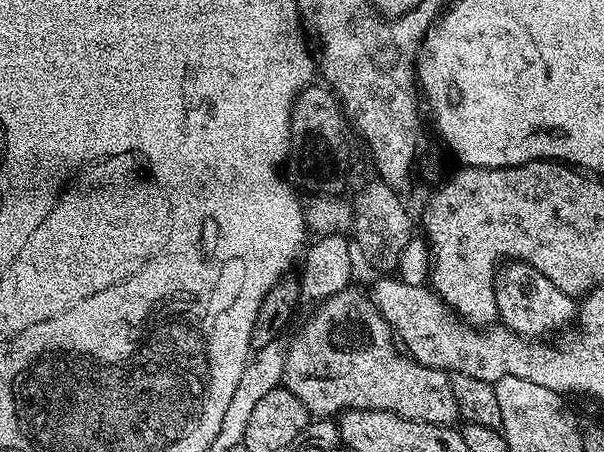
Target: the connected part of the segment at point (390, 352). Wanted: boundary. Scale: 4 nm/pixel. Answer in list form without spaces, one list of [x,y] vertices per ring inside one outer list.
[[[351,285],[332,297],[323,299],[321,303],[313,308],[314,316],[299,329],[298,336],[292,341],[289,340],[286,349],[286,360],[284,361],[284,373],[282,374],[284,386],[296,397],[300,397],[302,404],[308,408],[311,416],[314,417],[334,417],[344,411],[391,411],[400,417],[420,421],[421,423],[435,423],[441,427],[453,424],[455,422],[453,419],[457,420],[459,418],[459,411],[456,397],[453,396],[453,391],[450,388],[451,376],[445,371],[437,371],[431,367],[420,365],[416,360],[399,350],[396,346],[396,336],[390,330],[390,325],[384,316],[379,313],[378,306],[374,304],[373,298],[367,292],[365,295],[364,292],[357,291],[356,287]]]

